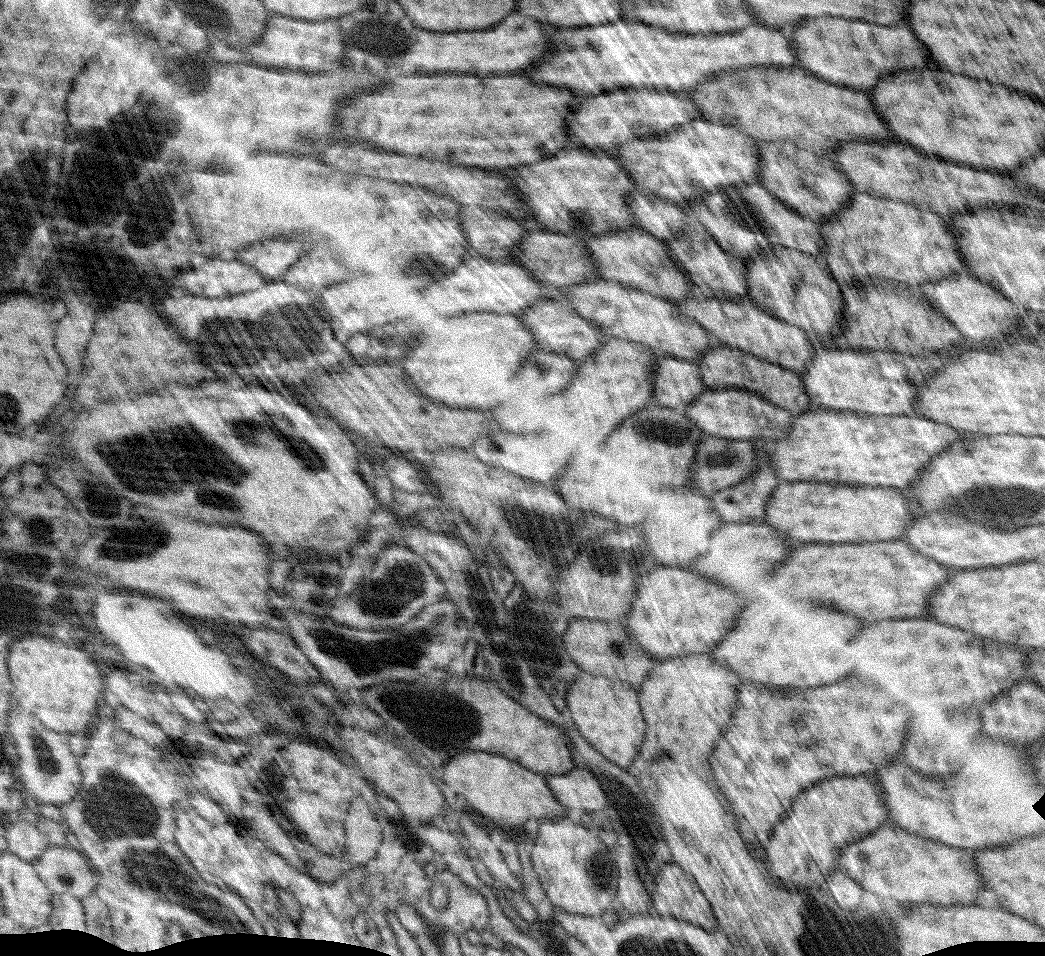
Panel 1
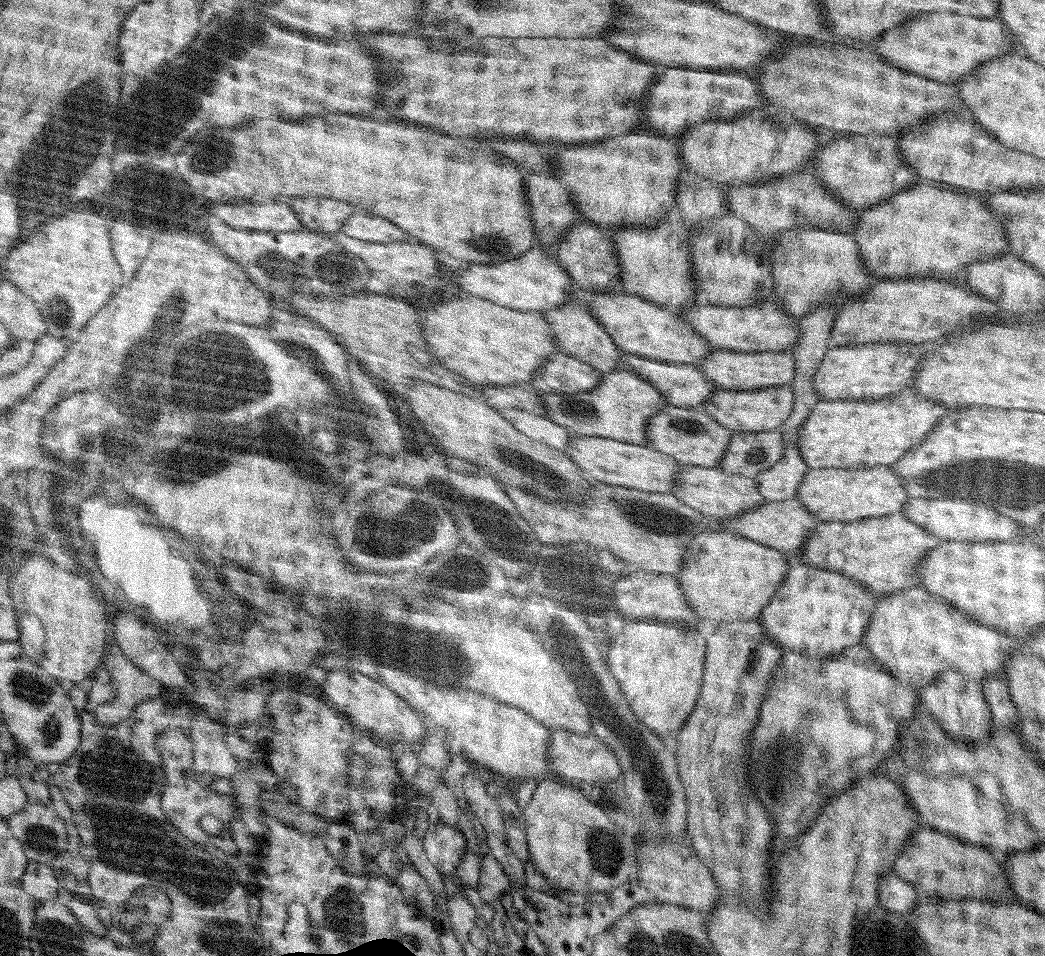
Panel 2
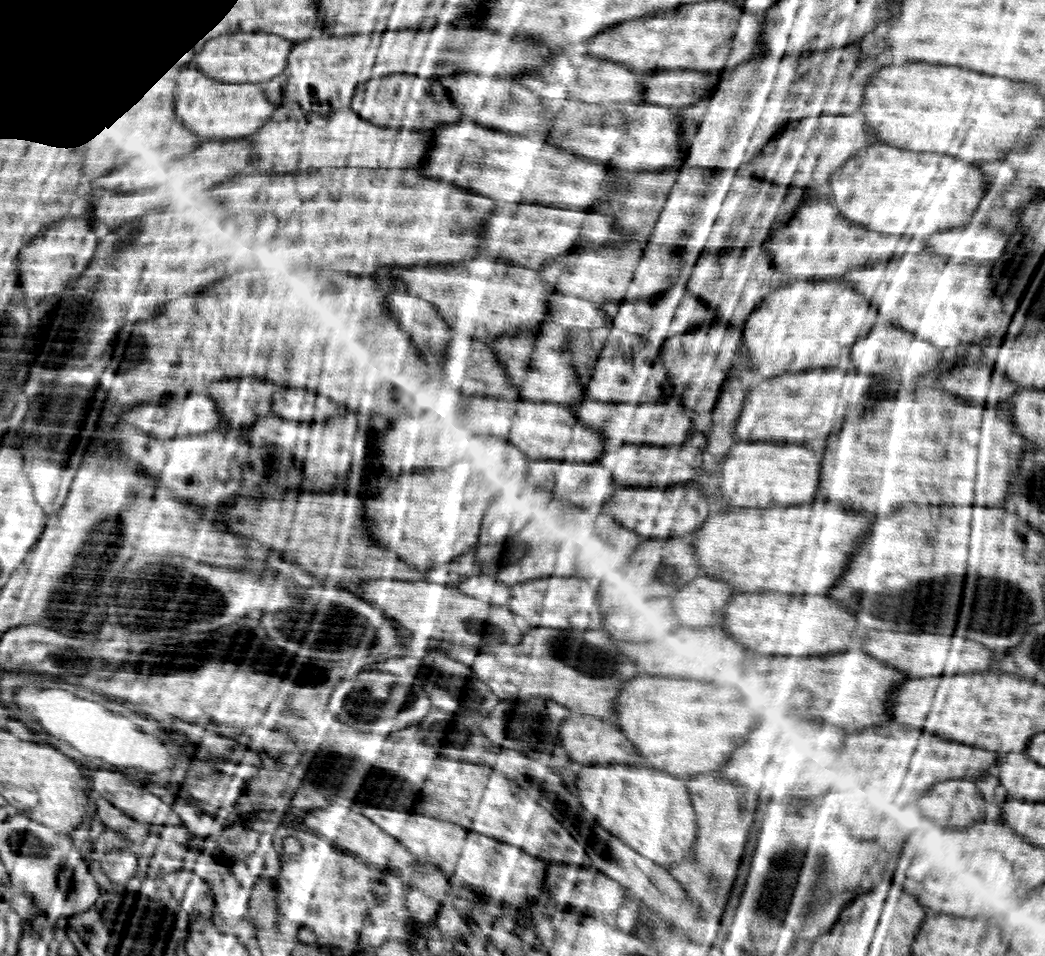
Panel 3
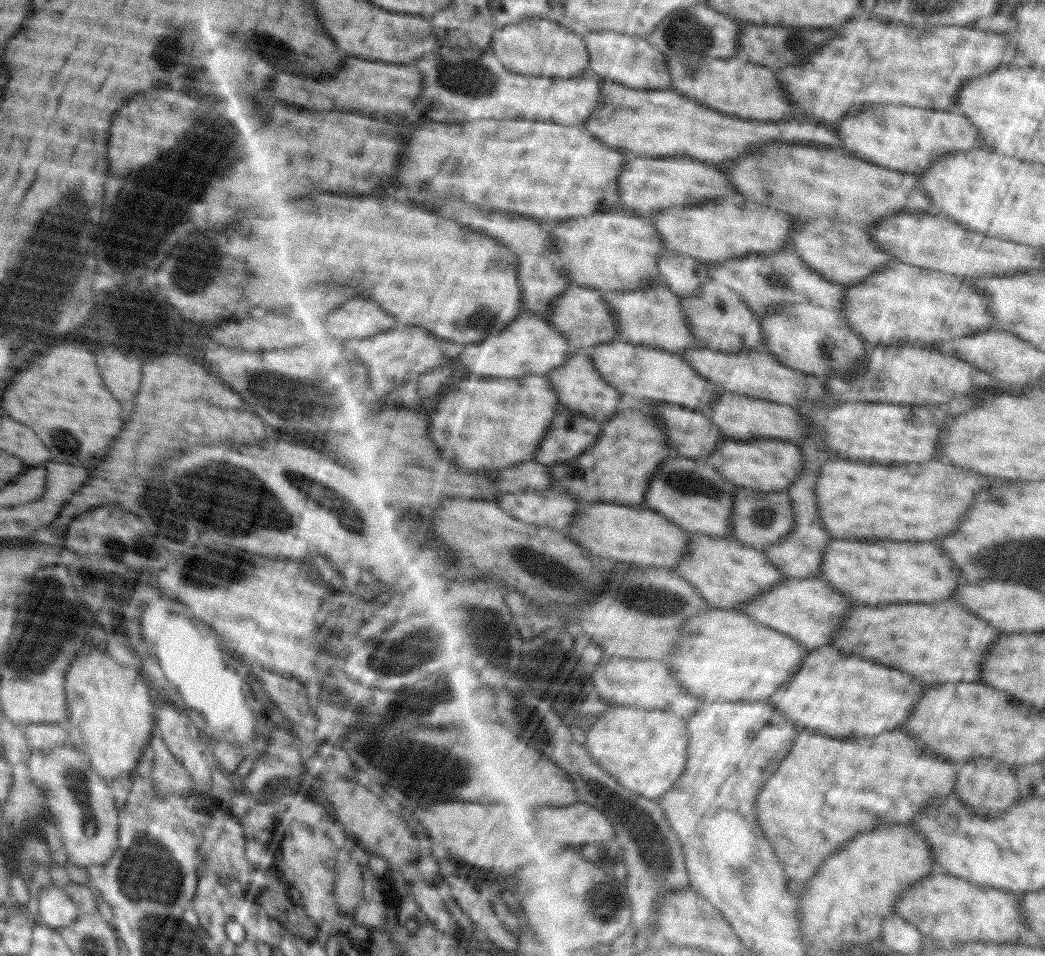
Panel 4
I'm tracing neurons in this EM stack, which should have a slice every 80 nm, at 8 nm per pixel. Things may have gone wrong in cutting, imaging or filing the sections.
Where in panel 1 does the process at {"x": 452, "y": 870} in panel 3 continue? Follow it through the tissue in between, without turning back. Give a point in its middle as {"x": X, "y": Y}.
{"x": 504, "y": 790}

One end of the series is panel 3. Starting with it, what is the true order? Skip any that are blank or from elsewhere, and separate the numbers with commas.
3, 2, 4, 1

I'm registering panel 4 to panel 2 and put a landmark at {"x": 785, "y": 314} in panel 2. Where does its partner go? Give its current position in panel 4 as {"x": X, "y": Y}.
{"x": 770, "y": 364}

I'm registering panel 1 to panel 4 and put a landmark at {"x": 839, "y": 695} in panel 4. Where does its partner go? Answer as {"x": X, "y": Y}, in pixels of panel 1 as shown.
{"x": 766, "y": 648}

